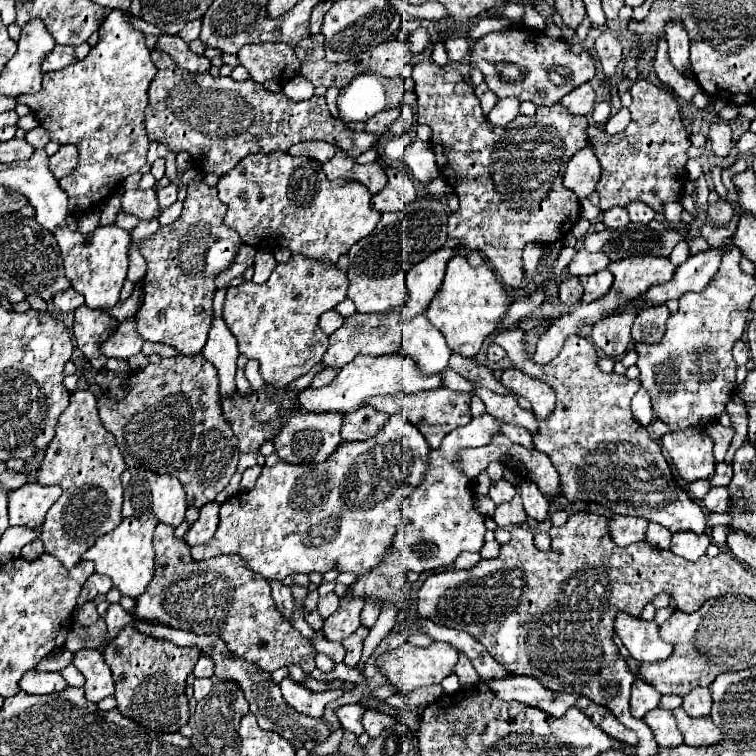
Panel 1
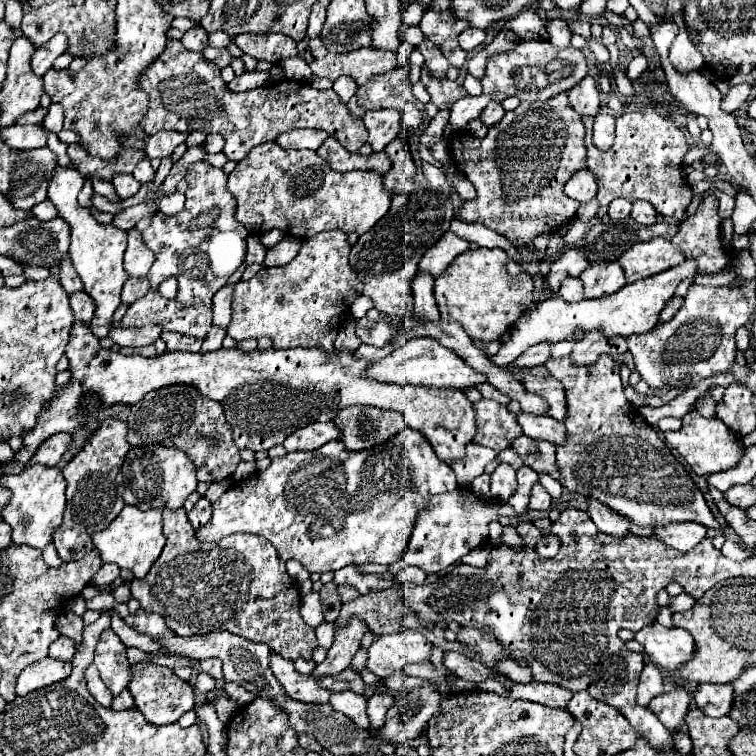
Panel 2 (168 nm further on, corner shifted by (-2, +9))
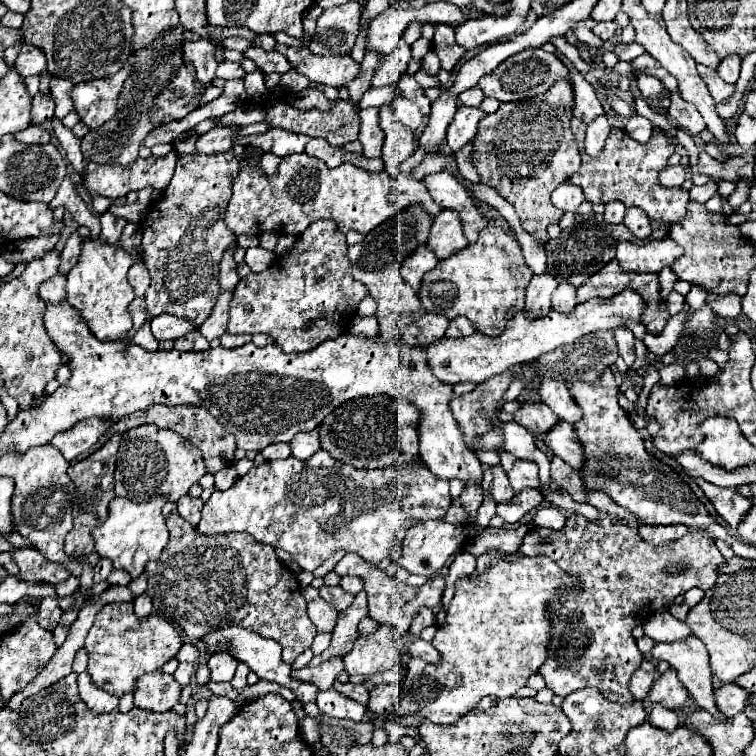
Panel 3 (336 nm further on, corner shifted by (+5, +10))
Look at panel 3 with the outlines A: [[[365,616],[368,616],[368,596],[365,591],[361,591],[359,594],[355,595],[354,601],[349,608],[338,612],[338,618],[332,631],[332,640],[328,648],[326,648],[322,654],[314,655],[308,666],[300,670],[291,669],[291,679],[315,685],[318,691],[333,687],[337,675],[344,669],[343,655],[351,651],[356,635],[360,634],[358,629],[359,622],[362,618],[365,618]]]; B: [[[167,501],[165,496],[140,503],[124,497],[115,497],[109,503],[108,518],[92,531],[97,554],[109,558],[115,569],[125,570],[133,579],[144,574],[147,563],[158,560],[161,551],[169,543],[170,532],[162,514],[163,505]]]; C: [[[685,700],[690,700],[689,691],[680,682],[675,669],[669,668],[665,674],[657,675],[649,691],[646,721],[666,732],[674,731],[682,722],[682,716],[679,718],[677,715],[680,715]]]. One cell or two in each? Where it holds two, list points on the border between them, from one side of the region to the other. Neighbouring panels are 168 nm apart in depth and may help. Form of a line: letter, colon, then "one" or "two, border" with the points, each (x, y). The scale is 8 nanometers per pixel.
A: two, border (342, 657), (330, 657), (315, 666), (308, 666)
B: one
C: two, border (649, 704), (661, 702), (665, 706), (678, 711)

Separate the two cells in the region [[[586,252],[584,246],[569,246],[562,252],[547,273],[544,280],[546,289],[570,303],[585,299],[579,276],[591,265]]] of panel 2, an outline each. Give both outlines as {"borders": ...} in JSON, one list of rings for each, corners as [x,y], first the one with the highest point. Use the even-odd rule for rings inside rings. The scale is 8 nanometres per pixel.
{"borders":[[[[569,246],[562,252],[559,259],[552,263],[547,273],[544,285],[546,289],[556,293],[566,276],[579,277],[591,262],[588,261],[584,246]]],[[[566,276],[557,289],[556,295],[562,297],[565,301],[574,303],[584,298],[583,285],[579,277]]]]}

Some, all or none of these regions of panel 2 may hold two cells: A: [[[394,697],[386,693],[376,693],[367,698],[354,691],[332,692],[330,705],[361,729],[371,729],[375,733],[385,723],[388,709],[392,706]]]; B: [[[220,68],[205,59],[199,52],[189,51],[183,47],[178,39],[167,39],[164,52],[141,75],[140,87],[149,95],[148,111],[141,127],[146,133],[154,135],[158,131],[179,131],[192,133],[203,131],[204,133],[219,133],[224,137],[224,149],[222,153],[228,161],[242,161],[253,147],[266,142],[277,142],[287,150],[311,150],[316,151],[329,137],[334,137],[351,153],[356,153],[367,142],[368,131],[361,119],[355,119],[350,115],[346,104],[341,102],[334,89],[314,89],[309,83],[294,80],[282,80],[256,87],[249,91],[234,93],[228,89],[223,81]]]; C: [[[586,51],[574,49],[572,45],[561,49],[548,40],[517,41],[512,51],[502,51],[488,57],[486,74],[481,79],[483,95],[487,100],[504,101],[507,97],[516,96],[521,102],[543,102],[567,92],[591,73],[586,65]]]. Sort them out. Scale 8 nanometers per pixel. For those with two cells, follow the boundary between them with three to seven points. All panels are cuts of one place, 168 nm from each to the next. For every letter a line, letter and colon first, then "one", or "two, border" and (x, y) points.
A: two, border (368, 698), (366, 714), (370, 728)
B: two, border (328, 135), (319, 128), (304, 127), (282, 132), (275, 139), (276, 141)
C: one

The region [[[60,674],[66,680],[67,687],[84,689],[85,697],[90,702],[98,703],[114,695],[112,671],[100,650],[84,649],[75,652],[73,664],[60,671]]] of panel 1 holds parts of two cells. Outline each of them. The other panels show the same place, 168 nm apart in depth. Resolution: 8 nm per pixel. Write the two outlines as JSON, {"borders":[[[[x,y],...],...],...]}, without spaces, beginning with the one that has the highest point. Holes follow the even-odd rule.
{"borders":[[[[84,649],[75,652],[73,666],[85,676],[85,697],[90,702],[98,703],[107,696],[114,695],[115,683],[112,671],[104,659],[103,652]]],[[[70,664],[65,670],[60,671],[60,674],[62,674],[64,680],[66,680],[67,687],[78,687],[83,689],[85,685],[85,676],[83,676],[73,664]]]]}

